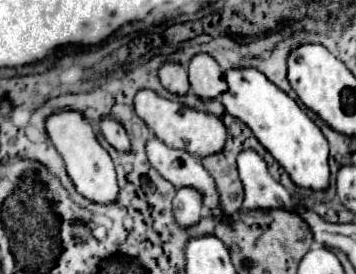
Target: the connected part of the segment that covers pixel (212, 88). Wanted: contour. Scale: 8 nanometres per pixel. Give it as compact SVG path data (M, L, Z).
M195 55L189 63L189 83L193 93L203 99L211 101L217 99L221 93L227 91L227 83L223 79L223 71L217 61L209 55Z

